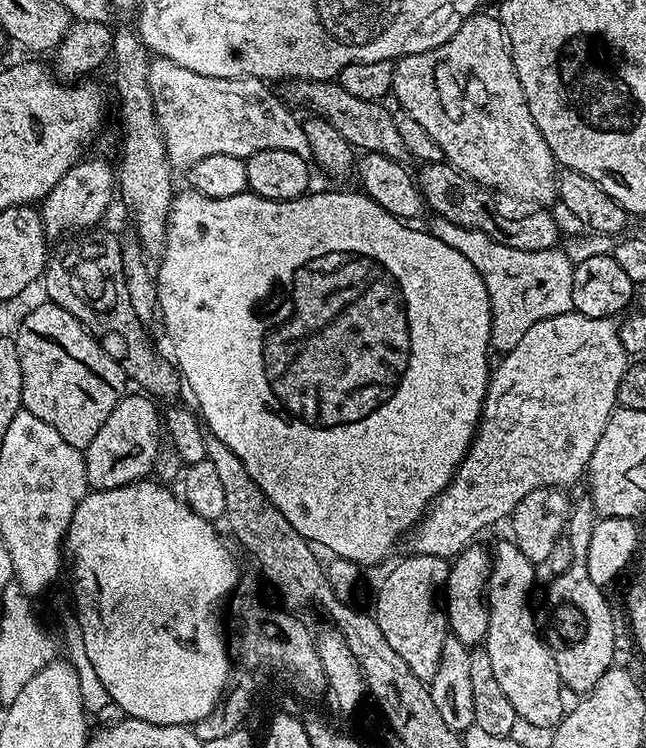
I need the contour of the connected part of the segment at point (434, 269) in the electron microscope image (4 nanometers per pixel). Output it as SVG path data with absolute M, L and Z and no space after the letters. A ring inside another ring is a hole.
M195 190L188 192L177 191L175 193L172 209L168 215L168 229L164 239L164 254L159 257L158 267L155 269L156 278L156 302L158 305L158 316L164 319L164 328L168 331L168 336L172 339L172 352L174 363L182 377L183 383L190 391L196 395L195 407L206 425L207 431L216 436L238 458L242 458L242 466L250 470L250 478L258 482L258 486L286 514L286 518L292 521L292 528L298 530L298 534L313 545L321 544L324 548L329 548L333 557L344 557L352 560L359 566L365 564L380 564L392 552L392 547L400 540L400 535L411 533L412 529L420 523L422 517L427 513L431 503L443 492L444 487L449 484L452 477L456 474L456 469L464 461L464 455L468 453L469 446L472 445L473 438L476 437L476 430L480 427L480 416L484 413L484 399L488 393L488 378L490 369L488 367L488 352L492 339L490 338L490 326L492 325L492 307L486 286L478 274L478 270L454 246L446 246L431 232L421 230L416 226L409 226L405 221L398 220L391 216L382 206L378 206L369 196L356 192L316 192L300 196L297 200L267 200L261 196L256 196L252 192L245 190L242 194L234 194L230 198L210 198Z

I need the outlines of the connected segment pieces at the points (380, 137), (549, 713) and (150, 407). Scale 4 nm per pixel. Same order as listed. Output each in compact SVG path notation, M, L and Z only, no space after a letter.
M297 80L291 88L293 100L291 103L297 109L309 108L307 110L309 113L330 122L330 126L334 126L334 130L338 130L342 138L352 143L353 149L361 153L386 154L386 158L401 162L409 159L406 146L398 135L398 128L394 126L394 115L383 108L383 103L366 98L354 98L354 94L350 94L340 83L332 80Z
M508 538L498 541L490 555L492 575L486 593L490 626L486 647L490 664L494 666L494 676L523 723L525 720L536 728L555 729L564 719L566 707L560 697L562 685L558 666L538 631L537 617L536 620L532 617L532 608L528 605L528 595L536 584L537 565L532 564L530 558L526 558L526 554L522 554L516 543Z
M136 394L121 396L118 406L110 410L110 418L102 422L102 430L94 434L94 442L84 452L84 465L88 475L88 483L93 489L103 490L105 488L121 488L127 484L134 484L137 480L143 480L149 475L148 472L157 467L160 452L160 434L162 438L162 412L156 409L157 401L147 394Z

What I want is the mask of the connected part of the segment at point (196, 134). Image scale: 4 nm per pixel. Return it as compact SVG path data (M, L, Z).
M156 58L150 66L148 82L168 163L177 169L191 169L202 158L214 154L247 158L258 150L271 148L311 157L303 123L296 121L297 113L287 103L284 105L263 80L207 76L186 70L186 66L178 66L173 60Z

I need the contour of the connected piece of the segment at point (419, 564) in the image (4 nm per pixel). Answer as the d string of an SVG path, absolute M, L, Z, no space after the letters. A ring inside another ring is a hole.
M442 556L408 557L384 580L385 592L374 607L376 621L382 626L390 646L398 650L402 662L418 674L418 678L430 682L438 674L442 648L448 631L448 617L442 603L442 593L448 585L450 564Z

